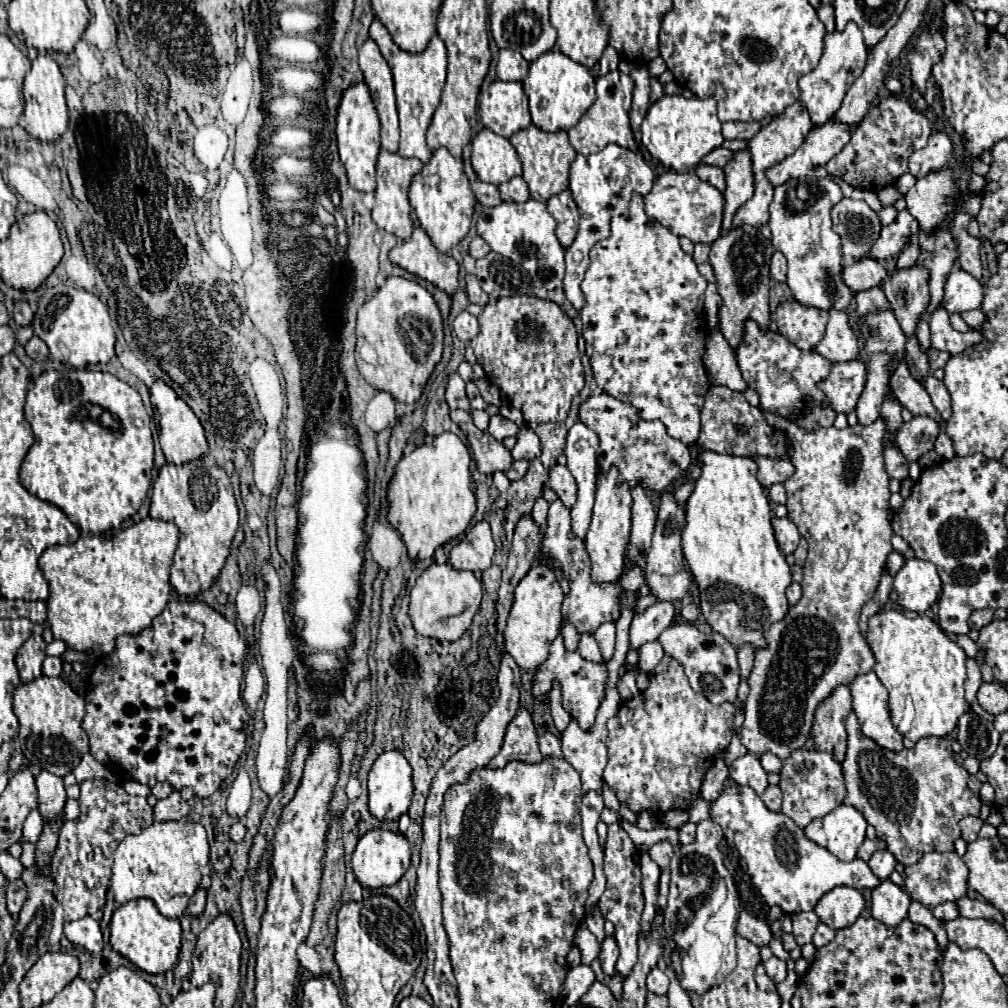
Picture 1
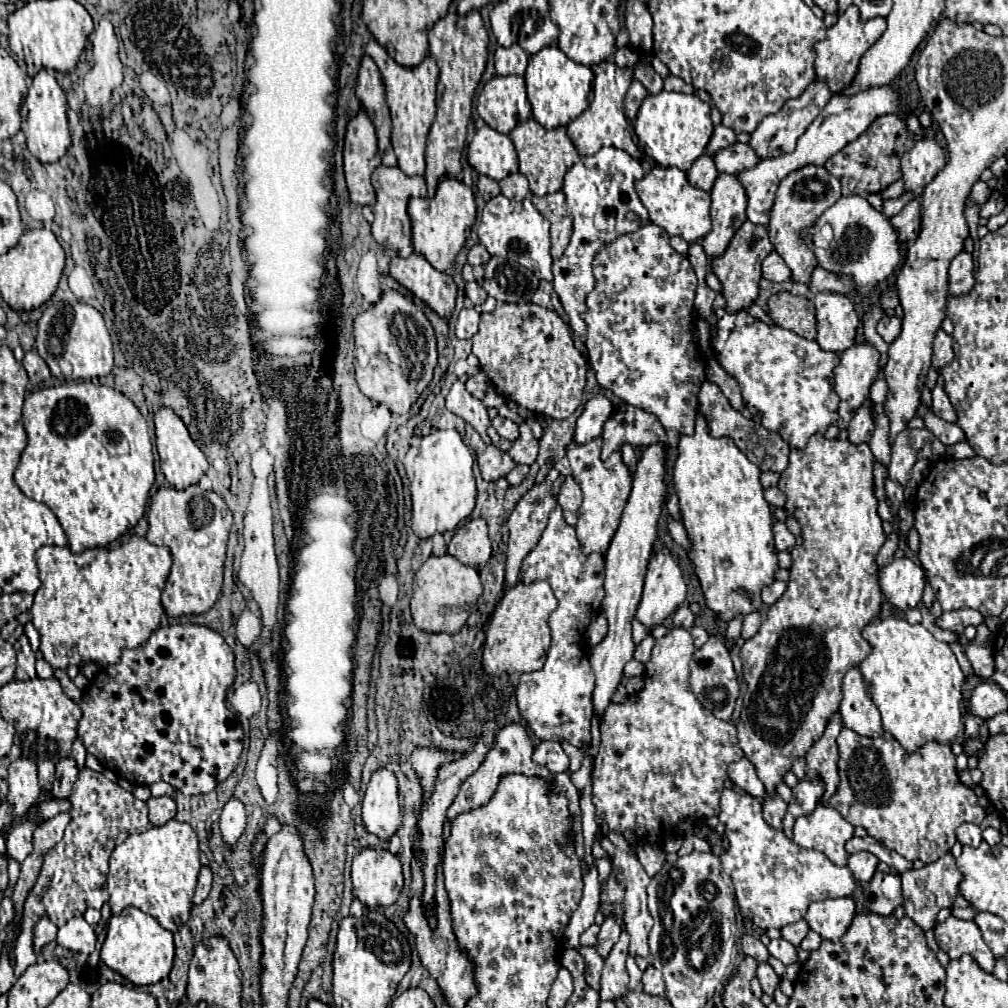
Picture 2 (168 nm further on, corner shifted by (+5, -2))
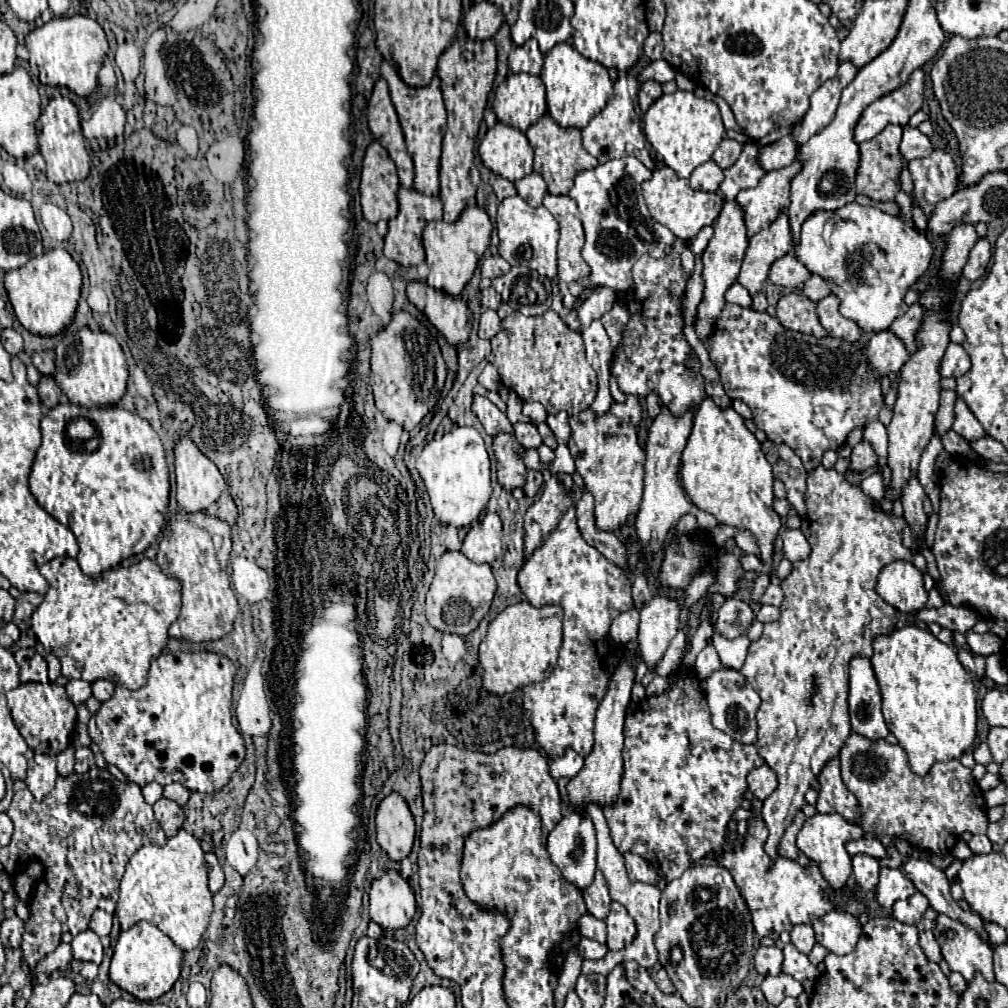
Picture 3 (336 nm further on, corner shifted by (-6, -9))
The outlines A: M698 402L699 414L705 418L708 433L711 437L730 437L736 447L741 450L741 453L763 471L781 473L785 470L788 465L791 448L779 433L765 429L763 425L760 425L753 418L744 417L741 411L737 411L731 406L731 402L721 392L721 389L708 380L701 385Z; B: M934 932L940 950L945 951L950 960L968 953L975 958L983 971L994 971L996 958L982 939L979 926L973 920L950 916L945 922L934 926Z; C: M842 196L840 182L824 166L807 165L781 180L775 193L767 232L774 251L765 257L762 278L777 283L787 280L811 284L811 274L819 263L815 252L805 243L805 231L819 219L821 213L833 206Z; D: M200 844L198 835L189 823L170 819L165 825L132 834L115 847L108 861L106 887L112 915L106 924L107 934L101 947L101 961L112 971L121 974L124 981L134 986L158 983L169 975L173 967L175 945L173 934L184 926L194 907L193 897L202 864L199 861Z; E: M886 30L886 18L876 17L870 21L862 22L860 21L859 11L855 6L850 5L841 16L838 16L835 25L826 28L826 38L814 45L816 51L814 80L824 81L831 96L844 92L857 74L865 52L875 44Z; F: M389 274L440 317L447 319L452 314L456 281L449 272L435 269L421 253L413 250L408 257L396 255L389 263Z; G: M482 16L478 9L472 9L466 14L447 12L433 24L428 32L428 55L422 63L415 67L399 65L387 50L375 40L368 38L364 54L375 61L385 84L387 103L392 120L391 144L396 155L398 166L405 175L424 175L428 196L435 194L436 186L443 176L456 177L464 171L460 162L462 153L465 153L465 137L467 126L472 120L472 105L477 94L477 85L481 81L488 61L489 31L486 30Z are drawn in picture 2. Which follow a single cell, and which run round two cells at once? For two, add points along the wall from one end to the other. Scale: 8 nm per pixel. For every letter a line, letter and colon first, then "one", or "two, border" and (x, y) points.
A: one
B: one
C: two, border (774, 249), (790, 271), (790, 279)
D: two, border (112, 914), (116, 914), (127, 906), (136, 906), (150, 914), (163, 927), (173, 932)
E: one
F: one
G: two, border (428, 54), (436, 63), (439, 76), (435, 117), (430, 124), (423, 153), (424, 174)

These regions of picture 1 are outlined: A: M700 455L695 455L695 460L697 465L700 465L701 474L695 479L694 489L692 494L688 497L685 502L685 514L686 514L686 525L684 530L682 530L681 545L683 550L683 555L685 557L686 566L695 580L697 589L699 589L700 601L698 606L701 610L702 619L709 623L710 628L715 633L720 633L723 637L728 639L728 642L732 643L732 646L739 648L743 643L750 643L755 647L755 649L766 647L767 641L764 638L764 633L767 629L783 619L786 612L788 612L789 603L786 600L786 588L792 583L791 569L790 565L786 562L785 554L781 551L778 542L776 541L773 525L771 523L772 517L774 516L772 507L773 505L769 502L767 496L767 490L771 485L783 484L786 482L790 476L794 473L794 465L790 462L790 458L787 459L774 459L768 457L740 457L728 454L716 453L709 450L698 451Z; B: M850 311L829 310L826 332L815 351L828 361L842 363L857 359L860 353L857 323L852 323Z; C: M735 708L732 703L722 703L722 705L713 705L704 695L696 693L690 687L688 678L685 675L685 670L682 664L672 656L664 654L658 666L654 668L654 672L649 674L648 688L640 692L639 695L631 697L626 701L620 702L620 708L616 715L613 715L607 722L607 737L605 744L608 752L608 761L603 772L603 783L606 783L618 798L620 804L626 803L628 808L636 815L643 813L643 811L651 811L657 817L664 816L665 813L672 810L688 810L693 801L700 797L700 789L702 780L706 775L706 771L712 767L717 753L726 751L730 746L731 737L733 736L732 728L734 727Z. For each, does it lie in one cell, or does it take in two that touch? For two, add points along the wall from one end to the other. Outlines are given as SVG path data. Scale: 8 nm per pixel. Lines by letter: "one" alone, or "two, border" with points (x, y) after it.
A: two, border (753, 458), (757, 467), (756, 478), (766, 490)
B: one
C: one

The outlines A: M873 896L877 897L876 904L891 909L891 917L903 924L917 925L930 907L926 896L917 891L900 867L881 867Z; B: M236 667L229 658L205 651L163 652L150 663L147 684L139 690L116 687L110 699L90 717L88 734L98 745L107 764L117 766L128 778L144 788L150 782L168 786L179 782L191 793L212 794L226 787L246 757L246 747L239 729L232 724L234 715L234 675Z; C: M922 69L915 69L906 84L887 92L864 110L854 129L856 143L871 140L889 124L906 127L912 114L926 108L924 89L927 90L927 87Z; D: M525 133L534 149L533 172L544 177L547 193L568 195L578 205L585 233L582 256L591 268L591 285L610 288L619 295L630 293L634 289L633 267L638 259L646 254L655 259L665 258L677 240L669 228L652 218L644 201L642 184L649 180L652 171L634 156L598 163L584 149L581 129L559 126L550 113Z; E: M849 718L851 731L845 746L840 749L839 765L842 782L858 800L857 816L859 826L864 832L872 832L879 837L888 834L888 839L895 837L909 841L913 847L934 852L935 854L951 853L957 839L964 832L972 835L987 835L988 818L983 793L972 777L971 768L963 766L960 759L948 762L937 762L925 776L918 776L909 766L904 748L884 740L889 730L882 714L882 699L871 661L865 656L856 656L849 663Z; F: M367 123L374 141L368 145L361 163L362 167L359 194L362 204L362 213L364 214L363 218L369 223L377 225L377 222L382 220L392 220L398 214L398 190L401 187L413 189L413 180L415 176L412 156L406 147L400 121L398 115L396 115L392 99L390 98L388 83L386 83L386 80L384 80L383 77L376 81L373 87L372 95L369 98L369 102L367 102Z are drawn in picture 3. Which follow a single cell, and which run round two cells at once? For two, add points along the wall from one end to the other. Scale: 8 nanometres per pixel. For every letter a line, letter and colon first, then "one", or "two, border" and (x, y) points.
A: two, border (916, 890), (908, 897), (899, 899), (891, 908)
B: one
C: one
D: two, border (598, 165), (582, 169), (574, 177), (573, 185), (567, 192), (568, 194)
E: two, border (852, 732), (860, 733), (872, 740), (883, 739)
F: two, border (374, 140), (383, 147), (393, 162), (401, 186)

